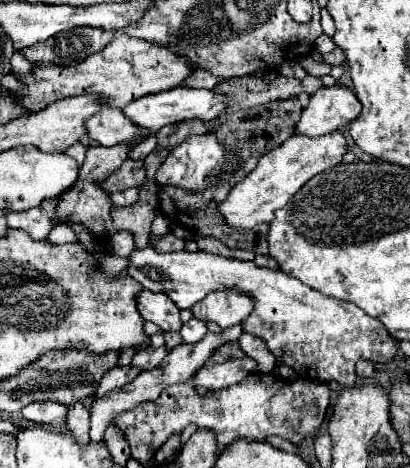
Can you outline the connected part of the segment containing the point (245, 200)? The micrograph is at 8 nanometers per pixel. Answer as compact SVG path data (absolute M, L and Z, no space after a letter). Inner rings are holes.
M342 132L318 136L318 138L302 138L292 136L286 144L270 150L264 154L256 168L240 180L232 190L228 192L226 200L218 204L218 212L224 216L226 224L234 230L250 230L256 224L270 224L274 220L274 212L290 202L290 198L316 174L336 166L342 162L344 152L348 150L346 138Z

